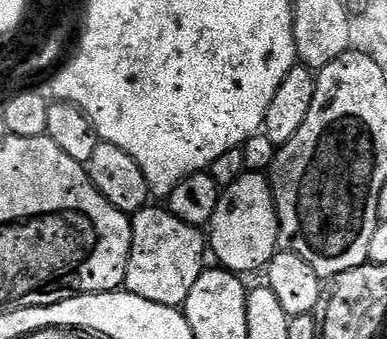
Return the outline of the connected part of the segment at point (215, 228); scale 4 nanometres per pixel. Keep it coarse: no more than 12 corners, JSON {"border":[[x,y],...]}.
{"border":[[246,172],[208,223],[219,267],[269,266],[280,246],[274,191]]}

